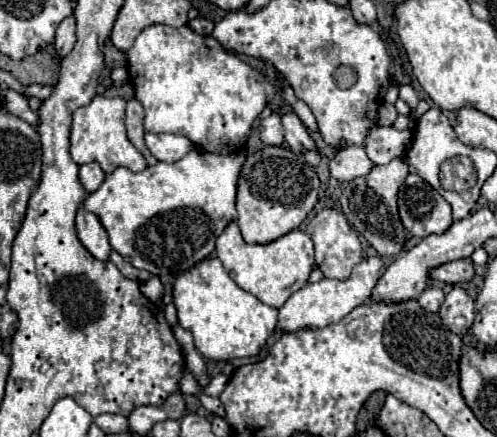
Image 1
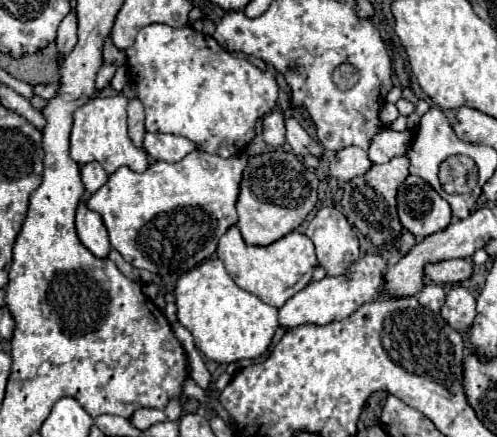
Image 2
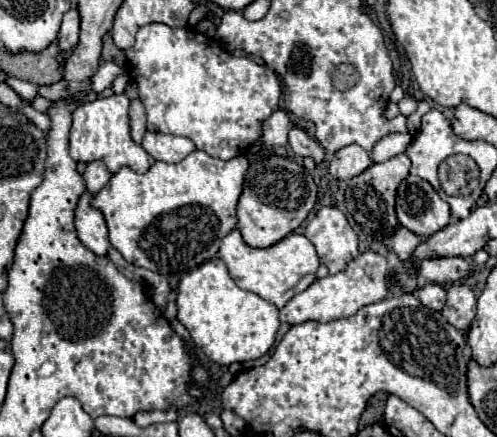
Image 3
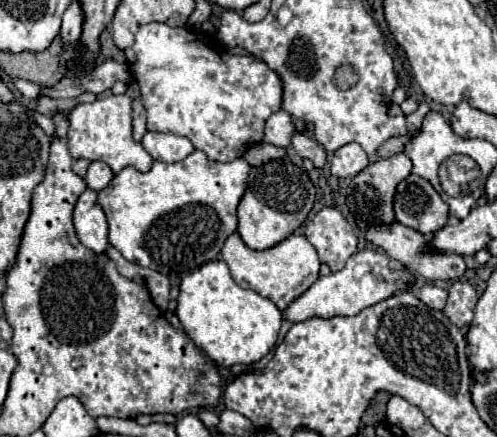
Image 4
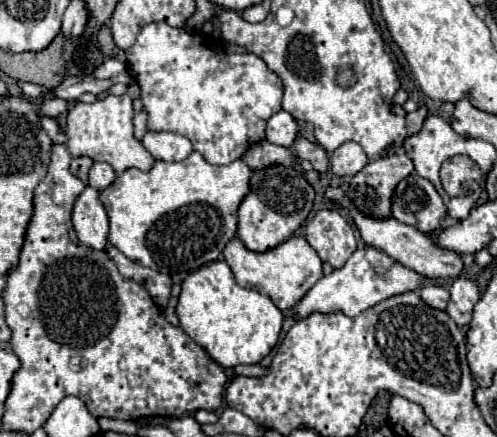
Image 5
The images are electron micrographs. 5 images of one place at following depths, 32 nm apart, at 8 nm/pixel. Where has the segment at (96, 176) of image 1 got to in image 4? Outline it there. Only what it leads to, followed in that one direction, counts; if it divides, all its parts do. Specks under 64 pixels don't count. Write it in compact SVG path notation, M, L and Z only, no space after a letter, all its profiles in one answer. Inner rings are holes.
M92 162L88 168L88 174L86 174L86 184L88 184L88 188L100 192L112 182L112 178L114 178L114 172L110 170L108 164Z

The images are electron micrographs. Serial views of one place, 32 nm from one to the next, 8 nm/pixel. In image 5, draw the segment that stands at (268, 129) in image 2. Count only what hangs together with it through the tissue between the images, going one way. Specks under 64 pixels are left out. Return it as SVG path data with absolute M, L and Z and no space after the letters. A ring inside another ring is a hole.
M280 110L278 114L274 114L268 120L268 126L266 126L266 140L268 142L290 148L290 146L294 146L294 140L298 136L300 136L300 126L292 114Z

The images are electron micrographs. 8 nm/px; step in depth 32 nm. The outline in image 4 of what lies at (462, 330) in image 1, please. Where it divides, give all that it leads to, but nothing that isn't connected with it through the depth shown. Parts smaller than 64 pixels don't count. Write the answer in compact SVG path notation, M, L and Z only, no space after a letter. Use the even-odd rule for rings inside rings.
M460 278L456 280L450 288L448 288L448 302L444 308L444 314L458 326L458 328L466 328L472 322L474 316L474 306L478 302L478 294L476 288Z

